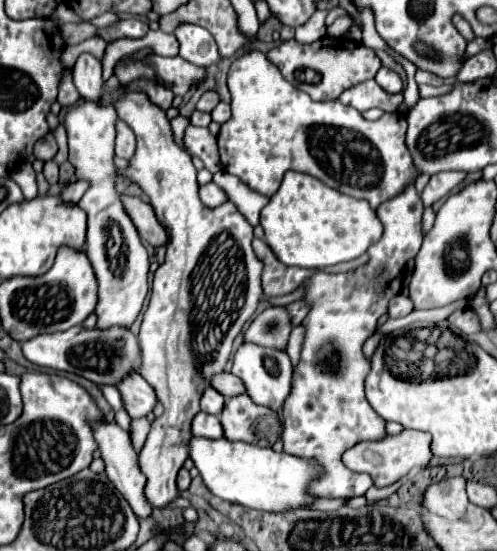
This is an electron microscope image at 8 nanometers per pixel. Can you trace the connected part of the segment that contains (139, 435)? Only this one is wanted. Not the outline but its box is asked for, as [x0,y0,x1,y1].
[130,417,150,453]

